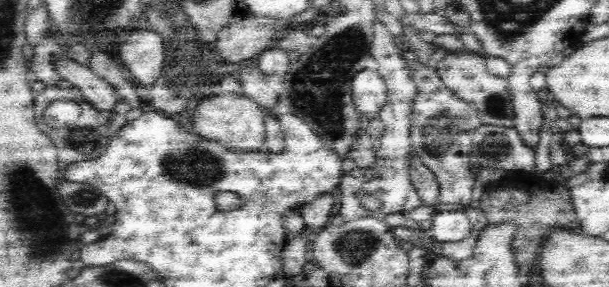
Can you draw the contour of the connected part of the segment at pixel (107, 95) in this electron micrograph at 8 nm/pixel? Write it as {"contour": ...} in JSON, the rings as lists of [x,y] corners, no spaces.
{"contour":[[[58,59],[55,70],[64,81],[72,83],[77,98],[86,100],[100,111],[112,111],[116,105],[114,88],[103,79],[96,77],[88,66],[72,59]]]}

